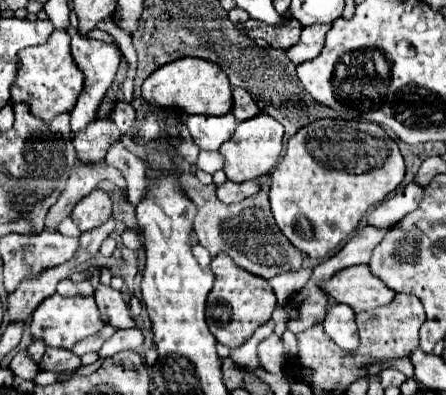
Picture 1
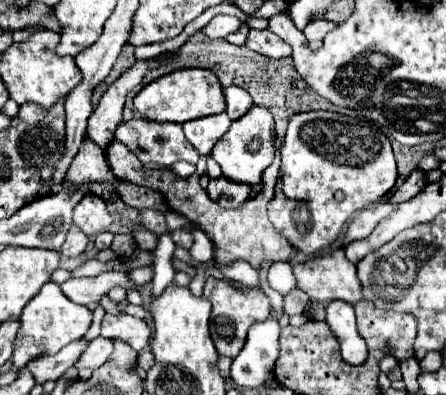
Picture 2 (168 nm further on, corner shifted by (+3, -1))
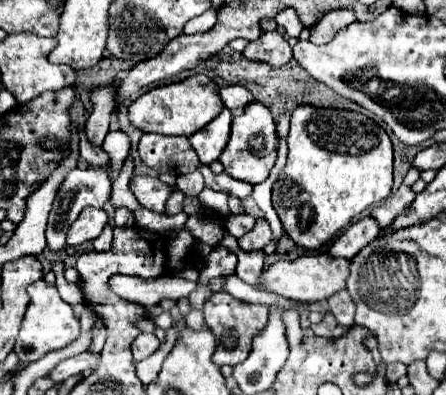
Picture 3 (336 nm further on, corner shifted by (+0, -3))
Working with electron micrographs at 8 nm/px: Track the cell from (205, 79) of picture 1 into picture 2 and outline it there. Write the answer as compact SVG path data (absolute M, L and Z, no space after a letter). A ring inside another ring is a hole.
M180 69L148 83L136 97L134 107L148 121L186 123L192 119L218 115L224 111L224 95L218 77L210 69Z

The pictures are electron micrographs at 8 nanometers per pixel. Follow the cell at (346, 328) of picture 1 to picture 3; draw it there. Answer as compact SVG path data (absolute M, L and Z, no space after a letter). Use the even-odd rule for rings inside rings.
M343 289L341 293L335 293L327 299L327 305L329 305L329 311L335 315L335 319L345 325L345 327L351 327L355 321L355 305L353 305L353 299L349 297L347 289Z

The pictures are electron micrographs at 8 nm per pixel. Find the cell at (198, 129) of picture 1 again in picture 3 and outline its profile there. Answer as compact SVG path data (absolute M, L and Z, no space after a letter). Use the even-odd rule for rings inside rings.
M223 109L223 113L215 117L209 125L205 125L201 133L193 133L193 137L189 137L203 165L211 165L221 155L223 147L227 145L229 133L231 133L231 113L229 109Z

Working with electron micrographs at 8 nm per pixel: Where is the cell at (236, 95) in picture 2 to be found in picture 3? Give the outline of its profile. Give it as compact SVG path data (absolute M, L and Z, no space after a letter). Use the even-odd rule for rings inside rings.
M231 85L231 87L223 87L219 89L219 95L225 103L225 107L231 111L233 117L239 117L245 109L247 103L253 101L253 95L249 93L249 89L241 87L241 85Z

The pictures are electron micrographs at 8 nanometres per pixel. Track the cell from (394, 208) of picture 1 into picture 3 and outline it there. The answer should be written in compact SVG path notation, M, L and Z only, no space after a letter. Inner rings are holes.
M363 217L361 221L357 221L355 225L351 225L331 247L329 247L329 255L333 257L345 257L345 259L353 259L357 251L361 251L365 245L369 245L371 241L375 241L375 237L379 237L379 225L377 221L373 221L373 217Z

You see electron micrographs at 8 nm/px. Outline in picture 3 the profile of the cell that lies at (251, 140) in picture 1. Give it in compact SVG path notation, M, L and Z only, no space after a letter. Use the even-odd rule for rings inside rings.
M253 101L245 107L245 113L241 117L233 119L231 137L227 147L219 155L219 161L223 163L225 173L231 175L233 179L239 179L251 185L263 183L277 161L277 141L279 141L279 135L275 131L275 121L271 117L271 111L263 103Z

